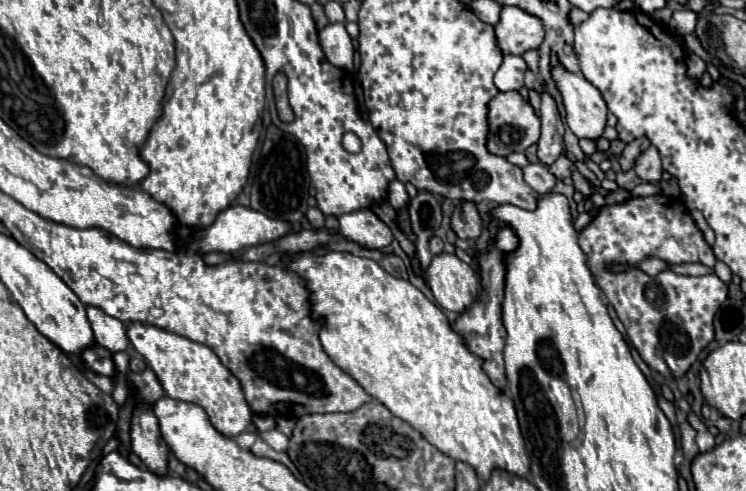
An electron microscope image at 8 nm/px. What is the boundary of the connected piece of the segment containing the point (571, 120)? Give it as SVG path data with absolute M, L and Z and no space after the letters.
M553 59L553 77L563 95L567 109L567 125L579 139L601 139L607 125L607 103L597 87L593 87L583 75L567 73Z

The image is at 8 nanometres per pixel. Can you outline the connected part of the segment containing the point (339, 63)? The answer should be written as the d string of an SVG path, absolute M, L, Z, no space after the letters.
M329 23L323 27L319 31L319 41L329 63L347 71L353 69L353 41L343 23Z

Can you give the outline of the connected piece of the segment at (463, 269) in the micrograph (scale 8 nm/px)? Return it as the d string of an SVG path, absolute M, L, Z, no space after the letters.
M435 255L427 269L425 281L437 303L447 311L463 313L479 297L479 281L475 271L457 255Z

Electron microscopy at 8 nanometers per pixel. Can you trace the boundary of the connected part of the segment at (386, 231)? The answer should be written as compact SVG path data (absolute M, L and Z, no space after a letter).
M371 209L341 215L339 233L343 239L357 243L363 249L383 251L393 241L391 229Z

